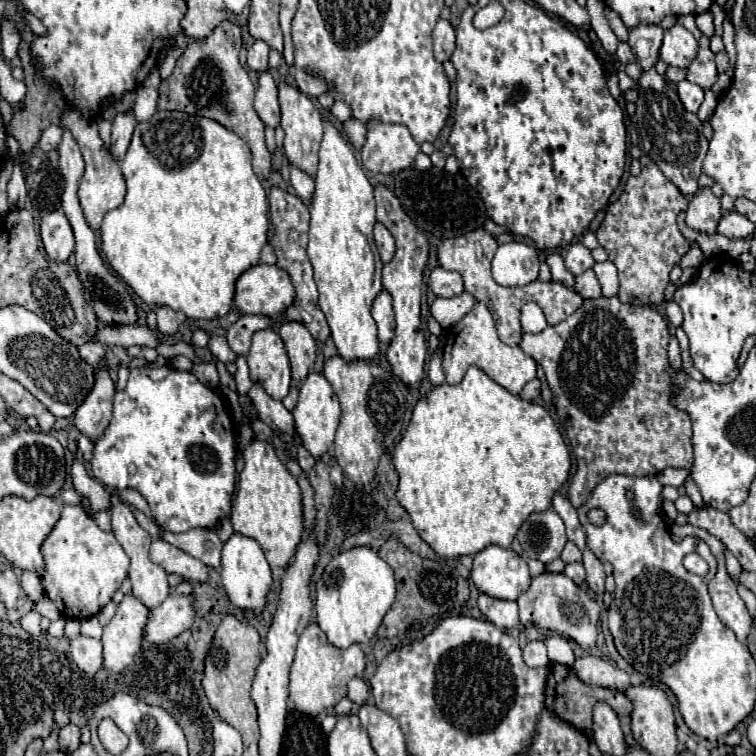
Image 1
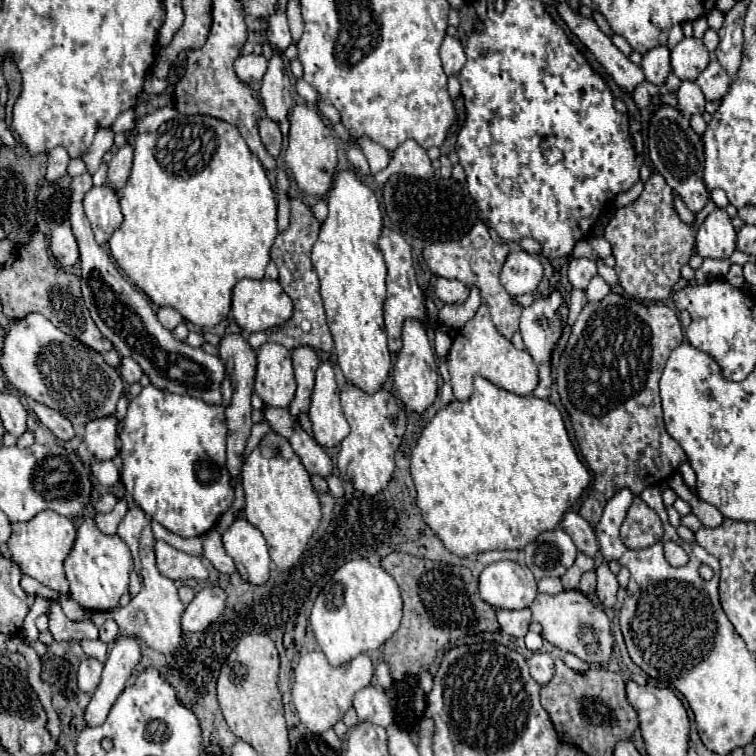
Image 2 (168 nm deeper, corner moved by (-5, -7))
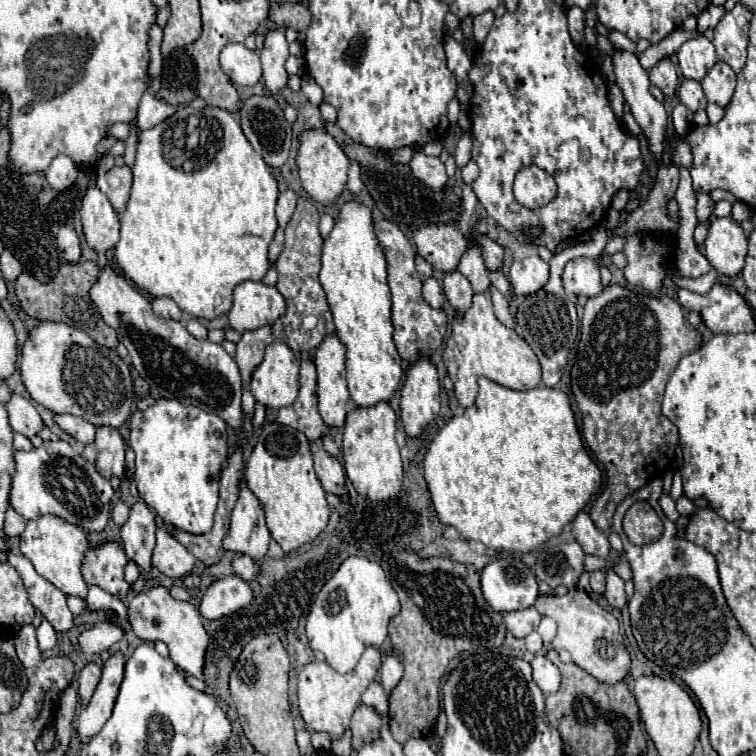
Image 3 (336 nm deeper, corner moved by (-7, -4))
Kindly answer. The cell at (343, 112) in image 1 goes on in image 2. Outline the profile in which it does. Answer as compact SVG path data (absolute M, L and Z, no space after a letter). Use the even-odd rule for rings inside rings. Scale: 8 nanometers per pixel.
M319 100L319 102L317 102L317 110L319 110L319 112L321 112L321 114L323 114L323 116L325 116L329 122L333 122L333 124L341 120L339 112L337 112L337 110L335 110L331 104L325 104L323 100Z

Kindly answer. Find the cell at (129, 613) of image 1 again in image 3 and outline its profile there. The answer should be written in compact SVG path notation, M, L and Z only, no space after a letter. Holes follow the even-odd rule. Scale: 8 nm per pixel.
M121 651L113 653L105 661L101 681L99 681L89 705L77 717L77 733L83 743L87 743L93 735L97 735L103 729L103 725L107 723L107 719L111 717L115 697L117 697L119 685L123 681L123 669L125 669L125 657Z

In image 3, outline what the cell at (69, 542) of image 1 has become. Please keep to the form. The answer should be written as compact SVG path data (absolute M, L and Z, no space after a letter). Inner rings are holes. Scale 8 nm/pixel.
M105 541L97 547L89 547L81 563L81 575L85 583L97 585L117 599L123 599L131 585L123 577L127 555L117 541Z

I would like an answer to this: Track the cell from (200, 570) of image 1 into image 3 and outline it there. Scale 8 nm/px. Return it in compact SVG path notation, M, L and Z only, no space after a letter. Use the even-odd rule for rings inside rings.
M157 529L157 545L153 551L153 565L171 579L189 575L195 567L195 555L189 553L173 535Z

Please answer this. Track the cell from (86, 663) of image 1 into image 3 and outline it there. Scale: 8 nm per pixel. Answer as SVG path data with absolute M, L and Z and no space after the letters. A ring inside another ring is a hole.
M87 663L81 673L79 673L79 697L81 697L81 703L87 705L97 683L101 679L101 667L97 663Z

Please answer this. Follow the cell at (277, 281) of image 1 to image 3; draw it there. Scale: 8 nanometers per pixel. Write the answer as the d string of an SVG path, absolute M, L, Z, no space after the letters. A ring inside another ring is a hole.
M243 281L233 291L233 307L229 323L235 331L253 331L263 325L273 325L285 313L285 297L277 287Z

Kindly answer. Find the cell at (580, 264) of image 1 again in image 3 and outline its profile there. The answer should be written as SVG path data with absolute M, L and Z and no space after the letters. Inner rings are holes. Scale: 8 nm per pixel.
M577 257L565 265L563 287L569 295L595 297L601 293L601 277L595 259Z

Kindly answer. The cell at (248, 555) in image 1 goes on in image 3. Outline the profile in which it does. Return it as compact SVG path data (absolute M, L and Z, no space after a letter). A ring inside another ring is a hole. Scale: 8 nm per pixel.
M241 481L239 499L231 515L227 537L223 539L223 549L243 553L255 561L261 561L267 555L269 541L271 535L265 525L263 509L255 495L247 489L245 481Z

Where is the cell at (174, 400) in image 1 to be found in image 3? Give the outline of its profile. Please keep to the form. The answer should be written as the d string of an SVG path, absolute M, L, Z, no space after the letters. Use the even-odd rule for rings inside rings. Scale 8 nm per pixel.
M157 399L145 411L133 411L129 417L129 427L129 443L137 457L135 483L141 499L173 527L197 535L207 533L213 527L213 513L219 501L221 469L227 461L227 423L217 415L183 405L177 399Z

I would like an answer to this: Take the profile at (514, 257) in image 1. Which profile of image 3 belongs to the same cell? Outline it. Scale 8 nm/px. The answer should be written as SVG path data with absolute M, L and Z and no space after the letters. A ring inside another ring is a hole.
M531 255L523 261L513 261L509 271L509 281L513 285L515 295L527 297L539 291L549 279L549 265L539 257Z

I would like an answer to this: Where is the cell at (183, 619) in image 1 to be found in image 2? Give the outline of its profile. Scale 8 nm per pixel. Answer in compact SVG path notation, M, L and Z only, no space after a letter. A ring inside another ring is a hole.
M205 586L197 592L193 602L183 612L181 624L185 632L201 632L215 622L225 610L227 594L219 586Z

